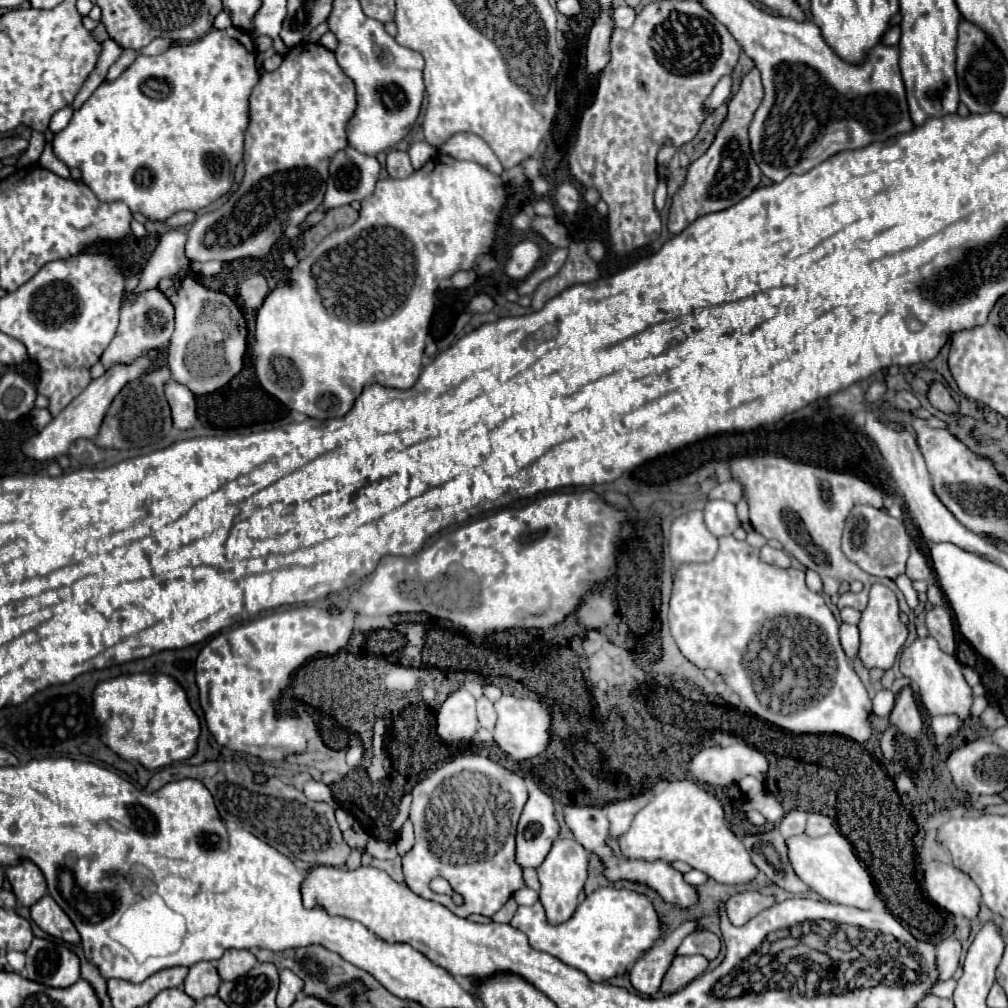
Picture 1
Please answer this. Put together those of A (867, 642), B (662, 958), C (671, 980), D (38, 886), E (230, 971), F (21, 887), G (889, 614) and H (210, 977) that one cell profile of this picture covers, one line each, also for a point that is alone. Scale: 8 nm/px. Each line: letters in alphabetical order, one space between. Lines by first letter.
A G
B
C
D F
E
H

